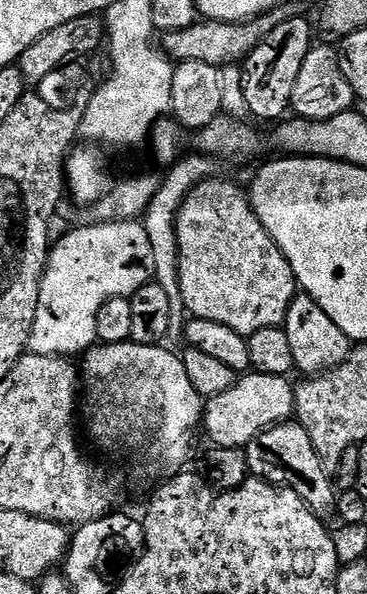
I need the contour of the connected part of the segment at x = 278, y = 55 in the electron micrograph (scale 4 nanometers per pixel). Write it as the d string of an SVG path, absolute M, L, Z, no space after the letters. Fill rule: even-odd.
M295 17L272 29L266 42L244 60L244 66L241 68L242 89L251 116L278 121L286 115L285 111L291 110L292 89L296 89L296 77L300 77L300 65L304 65L304 57L308 57L310 48L315 42L313 39L314 31L310 28L306 17Z

